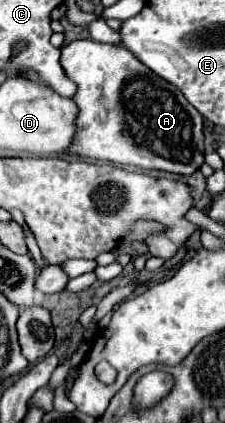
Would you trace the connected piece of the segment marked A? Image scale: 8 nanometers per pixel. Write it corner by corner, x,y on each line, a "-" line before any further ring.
73,40
73,42
65,44
63,50
61,50
61,66
63,66
65,76
77,84
77,92
73,96
73,100
79,108
79,114
77,114
77,120
75,120
77,132
73,136
73,144
69,148
69,154
81,156
81,158
109,160
109,162
115,162
115,164
139,166
139,168
145,168
145,170
165,170
165,172
173,172
173,174
191,174
191,172
201,168
201,164
203,164
203,116
185,100
185,96
181,94
179,88
173,88
173,84
169,84
167,80
161,80
161,76
157,76
155,72
149,72
149,68
145,68
145,64
141,64
141,60
137,60
137,56
129,54
129,50
125,46
101,44
101,42
93,42
93,40

